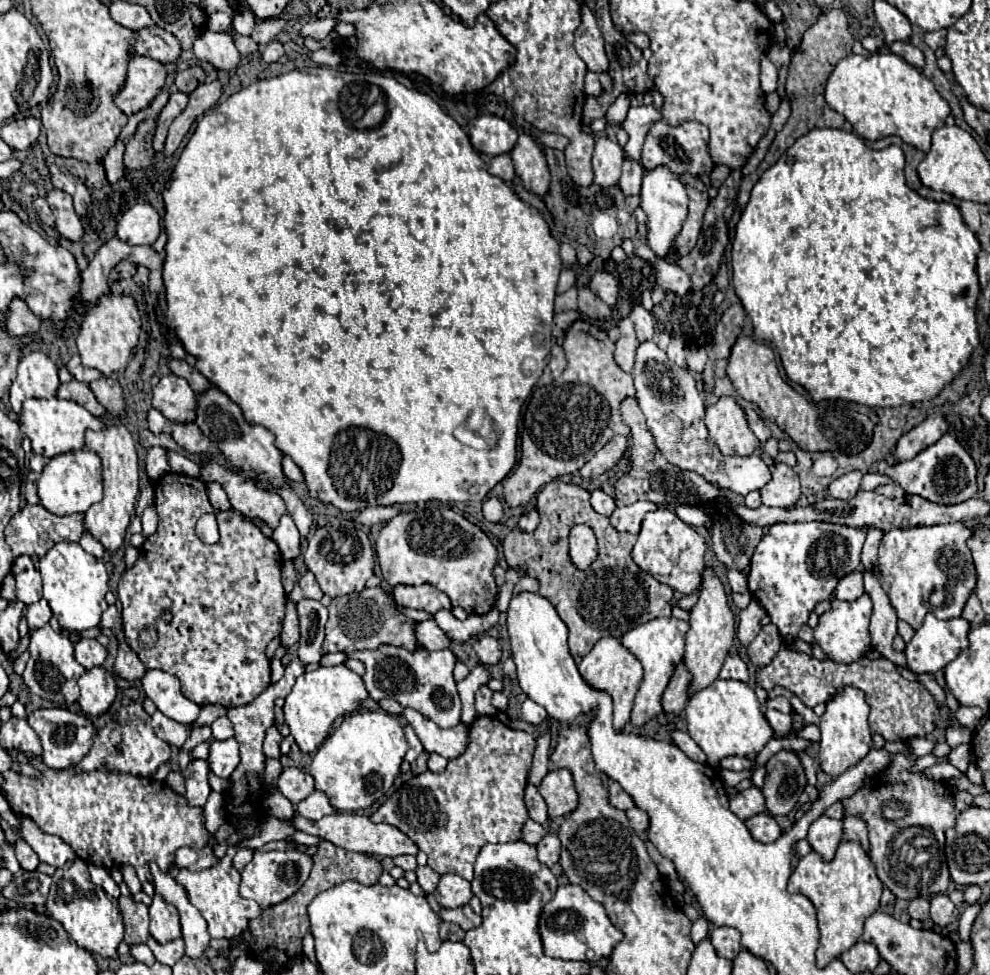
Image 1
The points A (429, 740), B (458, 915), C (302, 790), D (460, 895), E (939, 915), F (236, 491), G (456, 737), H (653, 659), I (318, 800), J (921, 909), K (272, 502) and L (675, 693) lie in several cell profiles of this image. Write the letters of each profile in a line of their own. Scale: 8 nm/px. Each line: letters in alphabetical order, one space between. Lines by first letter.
A G
B
C
D
E
F K
H
I
J
L

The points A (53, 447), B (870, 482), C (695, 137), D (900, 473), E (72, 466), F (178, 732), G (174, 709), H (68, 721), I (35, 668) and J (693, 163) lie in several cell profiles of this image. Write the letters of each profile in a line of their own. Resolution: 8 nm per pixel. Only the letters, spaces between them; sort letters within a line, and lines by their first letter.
A
B
C J
D
E
F
G
H
I

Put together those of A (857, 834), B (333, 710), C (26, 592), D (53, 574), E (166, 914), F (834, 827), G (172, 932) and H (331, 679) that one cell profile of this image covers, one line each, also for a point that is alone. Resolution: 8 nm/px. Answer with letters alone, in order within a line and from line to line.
A
B H
C
D
E G
F

